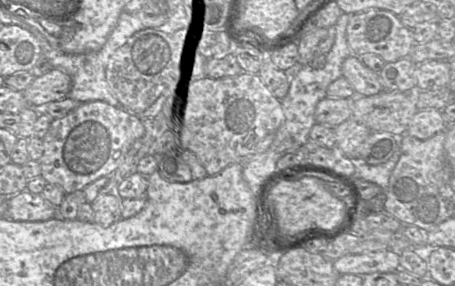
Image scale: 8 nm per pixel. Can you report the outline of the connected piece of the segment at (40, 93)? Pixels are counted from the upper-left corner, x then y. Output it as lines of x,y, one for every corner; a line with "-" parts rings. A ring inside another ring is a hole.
52,69
34,78
23,91
28,107
41,108
48,103
67,98
71,77
61,69

